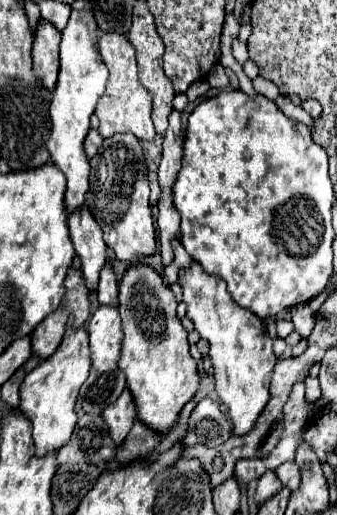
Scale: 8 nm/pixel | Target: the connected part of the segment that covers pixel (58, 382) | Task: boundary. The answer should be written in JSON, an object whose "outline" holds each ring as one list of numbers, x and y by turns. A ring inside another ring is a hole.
{"outline":[[67,323,65,337,57,351,43,359,31,373,27,373,25,381,21,383,21,405,23,413,33,423,33,441,35,441,35,455,47,455,57,451,65,445,73,433,77,423,75,401,79,395,79,387,85,383,87,373,91,371,91,351,89,351,89,335,85,327,75,329]]}

